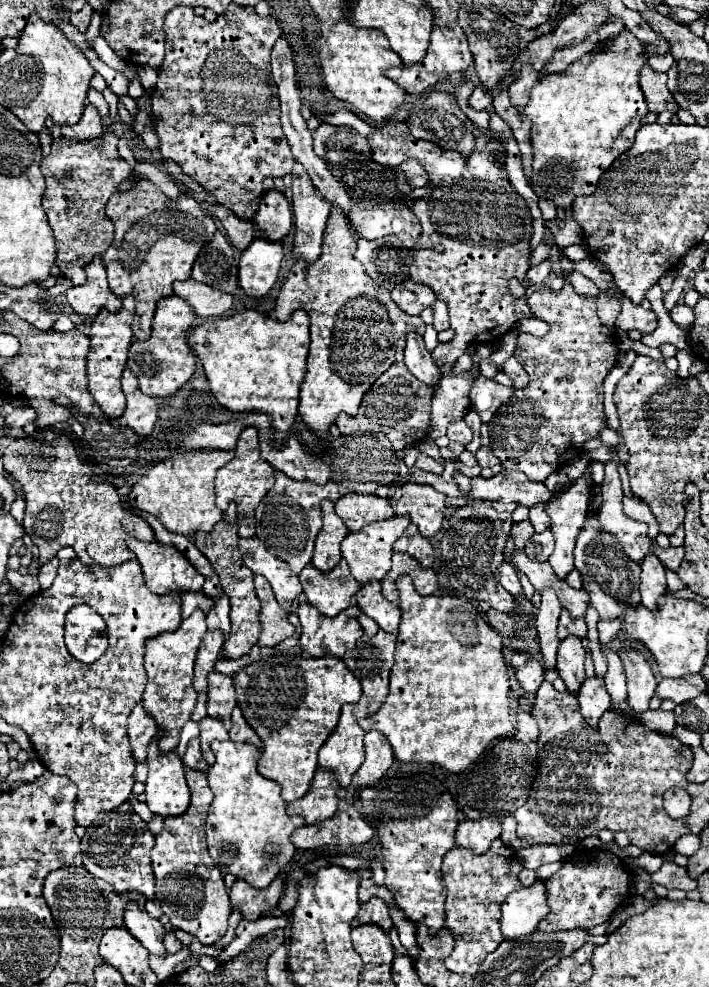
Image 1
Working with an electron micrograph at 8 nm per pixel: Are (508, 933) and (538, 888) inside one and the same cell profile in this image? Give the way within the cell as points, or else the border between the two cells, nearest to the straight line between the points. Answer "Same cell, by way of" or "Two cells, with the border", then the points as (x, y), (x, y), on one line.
Same cell, by way of (522, 909)

